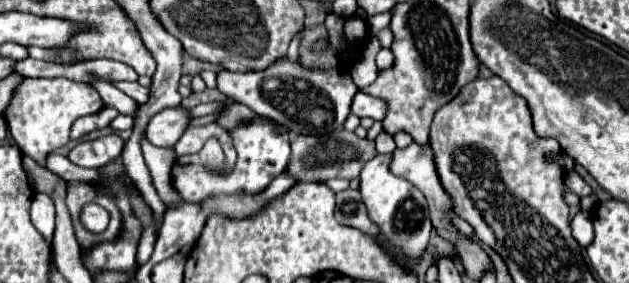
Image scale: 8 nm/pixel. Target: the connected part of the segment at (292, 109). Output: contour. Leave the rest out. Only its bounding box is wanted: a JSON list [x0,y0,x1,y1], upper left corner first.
[217,58,357,136]

